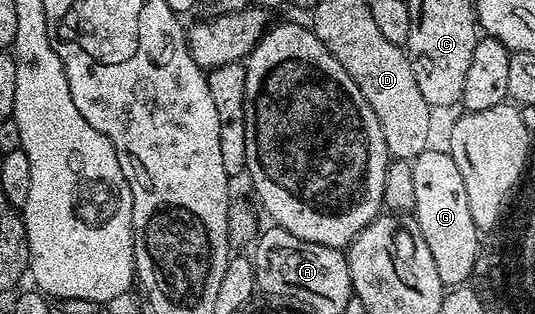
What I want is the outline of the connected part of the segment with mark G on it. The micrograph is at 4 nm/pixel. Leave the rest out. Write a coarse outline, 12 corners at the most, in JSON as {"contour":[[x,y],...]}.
{"contour":[[453,157],[412,159],[415,225],[442,287],[472,279],[480,250]]}

